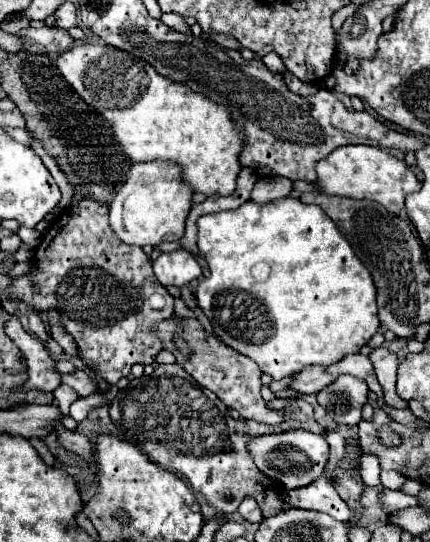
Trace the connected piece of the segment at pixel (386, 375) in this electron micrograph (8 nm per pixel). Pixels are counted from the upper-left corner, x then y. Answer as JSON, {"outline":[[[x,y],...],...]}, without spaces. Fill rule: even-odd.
{"outline":[[[376,348],[372,354],[370,354],[370,360],[374,364],[374,372],[378,376],[378,382],[384,390],[384,400],[386,404],[394,406],[394,408],[408,408],[408,402],[398,398],[398,392],[394,390],[396,386],[396,370],[398,370],[398,358],[394,352],[386,350],[386,348]]]}

